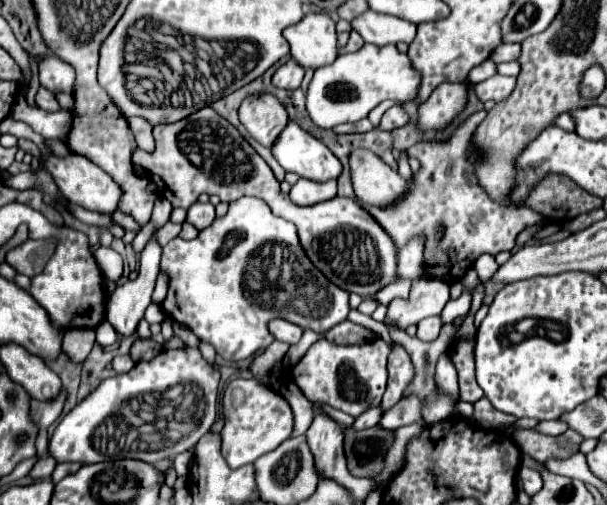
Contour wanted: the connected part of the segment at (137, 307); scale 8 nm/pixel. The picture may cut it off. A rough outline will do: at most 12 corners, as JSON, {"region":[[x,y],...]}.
{"region":[[151,237],[139,277],[107,299],[107,321],[121,337],[137,331],[151,303],[161,247]]}

